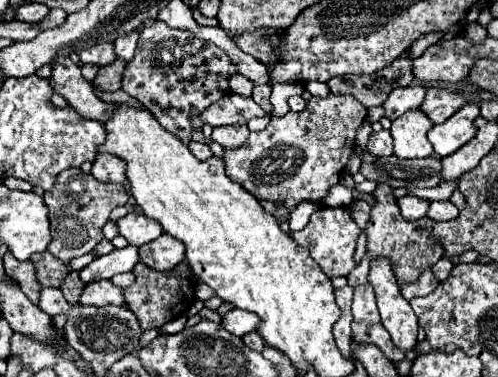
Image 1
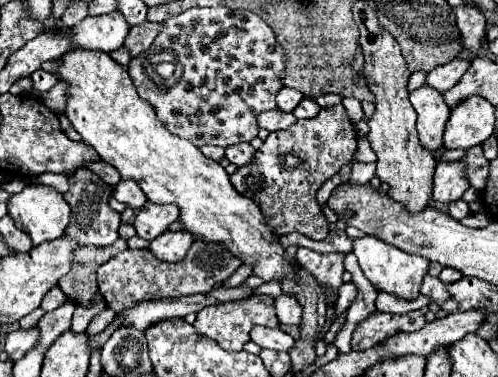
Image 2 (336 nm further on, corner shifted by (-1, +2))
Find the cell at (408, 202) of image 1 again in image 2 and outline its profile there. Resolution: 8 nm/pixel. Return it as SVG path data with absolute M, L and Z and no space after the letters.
M440 162L434 174L434 190L432 198L436 202L454 202L462 198L464 190L468 188L468 180L464 178L464 164L462 162Z

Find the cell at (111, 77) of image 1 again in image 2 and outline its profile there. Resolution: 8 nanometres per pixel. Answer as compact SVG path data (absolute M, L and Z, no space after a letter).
M146 22L146 24L130 28L130 32L124 40L124 46L126 46L126 50L130 52L132 58L140 56L154 42L158 28L160 28L160 24L154 24L154 22Z

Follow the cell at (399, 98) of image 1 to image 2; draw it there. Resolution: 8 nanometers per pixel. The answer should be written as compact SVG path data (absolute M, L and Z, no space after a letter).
M460 58L452 60L452 62L444 64L444 66L438 66L432 72L428 72L426 86L430 86L430 88L444 94L446 90L450 90L462 78L462 74L466 72L468 66L470 66L470 60L460 60Z

